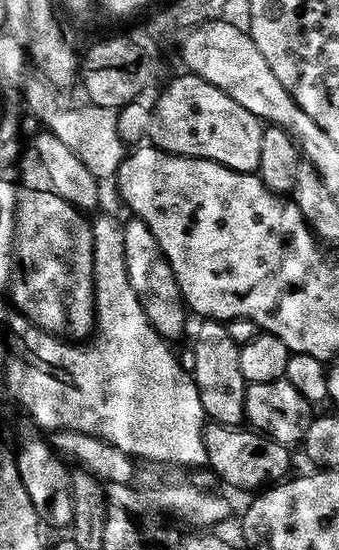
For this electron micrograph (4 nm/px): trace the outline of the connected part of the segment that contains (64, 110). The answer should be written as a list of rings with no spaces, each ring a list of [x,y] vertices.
[[[32,75],[29,78],[21,93],[25,106],[39,119],[48,132],[56,135],[67,147],[82,159],[84,165],[98,177],[98,180],[105,181],[105,178],[116,176],[122,159],[127,155],[127,147],[118,133],[117,112],[111,108],[99,107],[95,104],[85,104],[85,107],[73,109],[65,107],[59,97],[58,90],[54,89],[48,81],[39,75]]]

